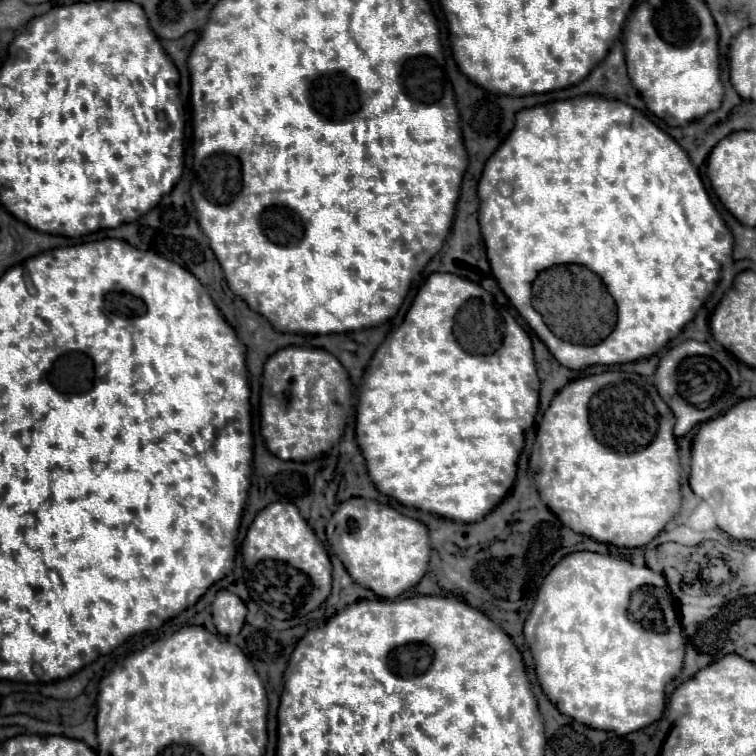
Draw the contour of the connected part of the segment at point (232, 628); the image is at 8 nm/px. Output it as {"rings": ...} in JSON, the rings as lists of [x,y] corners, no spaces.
{"rings":[[[220,590],[212,602],[212,616],[214,616],[214,626],[220,634],[236,636],[244,626],[246,606],[236,594]]]}

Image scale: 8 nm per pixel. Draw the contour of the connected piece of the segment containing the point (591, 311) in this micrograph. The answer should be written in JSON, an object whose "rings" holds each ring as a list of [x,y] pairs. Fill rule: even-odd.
{"rings":[[[576,96],[576,98],[562,100],[562,102],[552,102],[552,104],[522,110],[516,118],[516,128],[510,132],[510,136],[498,148],[498,152],[494,152],[494,156],[490,156],[490,160],[486,162],[480,184],[478,184],[478,196],[480,196],[480,218],[478,218],[480,230],[482,230],[486,254],[488,254],[490,268],[492,268],[496,282],[500,284],[504,294],[510,298],[510,302],[512,302],[518,314],[528,322],[528,326],[536,332],[536,336],[548,346],[548,350],[554,354],[554,358],[570,370],[584,370],[588,366],[598,366],[598,364],[606,364],[606,366],[626,364],[626,362],[636,362],[636,360],[658,354],[670,340],[674,340],[682,332],[682,328],[694,318],[694,314],[700,310],[700,306],[706,302],[706,298],[714,292],[716,282],[720,278],[720,260],[718,258],[724,260],[728,256],[728,248],[732,252],[732,244],[734,244],[732,234],[730,234],[730,240],[728,240],[728,228],[722,222],[720,214],[716,212],[714,204],[710,202],[710,198],[704,190],[704,184],[702,184],[694,164],[690,162],[688,154],[668,134],[664,134],[645,114],[636,110],[636,108],[630,108],[628,104],[624,104],[620,100],[608,100],[608,98],[602,98],[602,96]],[[500,182],[506,182],[506,184],[512,186],[510,196],[502,196],[498,192]]]}

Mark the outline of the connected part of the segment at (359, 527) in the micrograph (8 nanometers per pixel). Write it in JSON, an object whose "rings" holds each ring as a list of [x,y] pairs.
{"rings":[[[350,498],[350,500],[342,502],[338,506],[338,510],[334,512],[334,522],[336,522],[338,542],[332,540],[330,546],[336,552],[336,556],[342,560],[342,564],[346,566],[348,574],[360,586],[374,590],[382,598],[398,598],[406,590],[414,588],[426,574],[428,558],[430,558],[430,538],[428,538],[428,530],[422,522],[402,516],[400,512],[396,512],[390,506],[378,504],[378,502],[366,500],[366,498]]]}

